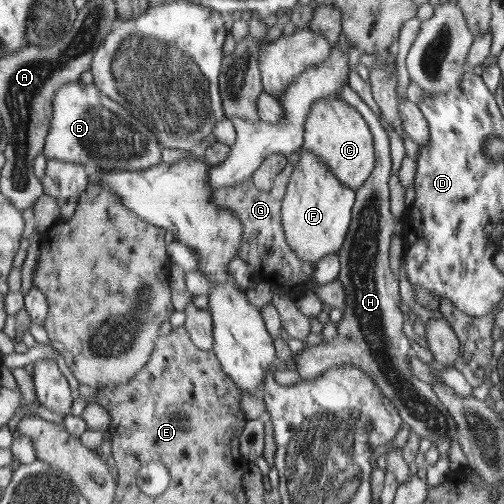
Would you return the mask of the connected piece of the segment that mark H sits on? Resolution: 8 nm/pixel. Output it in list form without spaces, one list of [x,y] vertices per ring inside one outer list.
[[[344,84],[335,96],[342,99],[343,102],[352,104],[367,120],[369,127],[371,127],[372,134],[375,139],[375,154],[376,163],[375,170],[367,181],[355,190],[355,206],[354,211],[351,213],[351,226],[350,232],[339,251],[340,274],[338,280],[346,292],[346,301],[344,301],[344,308],[342,319],[336,325],[336,337],[329,342],[324,342],[322,348],[308,348],[304,345],[302,350],[294,352],[293,361],[296,364],[296,372],[300,374],[302,381],[313,379],[315,376],[322,374],[324,371],[331,369],[334,365],[340,363],[350,363],[360,369],[366,371],[376,385],[380,387],[380,391],[394,403],[394,407],[398,409],[398,413],[403,418],[403,422],[408,423],[411,432],[415,432],[421,438],[430,440],[432,447],[439,451],[439,455],[447,456],[450,451],[450,444],[452,439],[457,435],[457,424],[455,419],[451,417],[448,409],[439,400],[439,396],[432,390],[432,386],[428,382],[416,378],[412,374],[412,368],[408,364],[408,357],[410,357],[410,344],[408,338],[402,332],[402,322],[404,322],[404,314],[400,310],[400,294],[398,294],[398,280],[394,276],[392,269],[390,269],[390,238],[394,234],[394,228],[399,228],[400,224],[392,224],[392,216],[390,216],[390,192],[388,192],[388,180],[390,180],[390,172],[392,172],[392,158],[390,158],[390,142],[388,136],[384,132],[384,128],[380,126],[378,116],[358,98],[357,92],[352,92],[352,88],[348,84]]]

